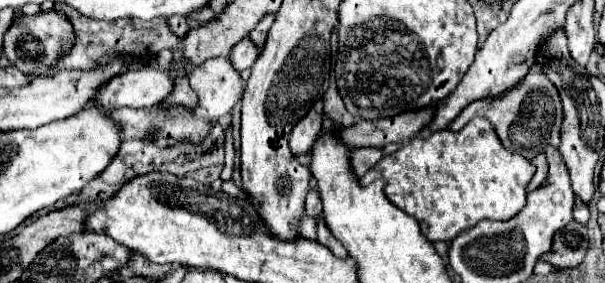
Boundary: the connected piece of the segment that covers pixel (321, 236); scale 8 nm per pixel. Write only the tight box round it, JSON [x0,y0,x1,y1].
[317,221,347,259]

